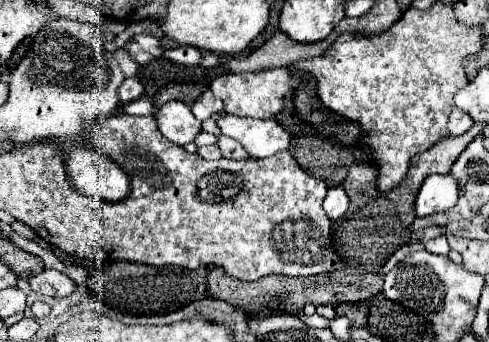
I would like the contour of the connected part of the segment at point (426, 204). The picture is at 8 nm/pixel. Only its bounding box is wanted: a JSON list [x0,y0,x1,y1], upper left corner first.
[414,174,458,218]

